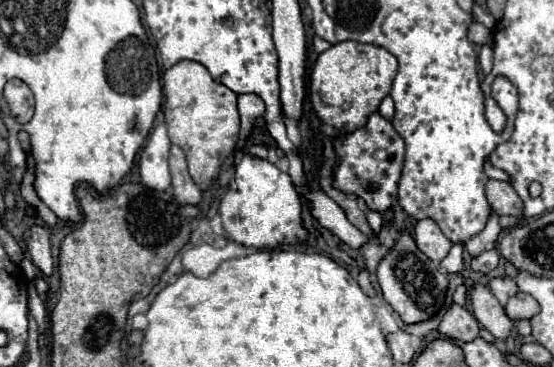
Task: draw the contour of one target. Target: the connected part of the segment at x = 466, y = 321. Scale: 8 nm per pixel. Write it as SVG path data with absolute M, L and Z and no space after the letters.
M452 305L452 307L446 311L446 315L444 315L444 319L442 319L438 331L440 331L446 339L450 339L450 341L470 343L470 341L474 341L474 339L478 337L480 325L478 325L478 321L474 319L474 315L472 315L466 307Z

